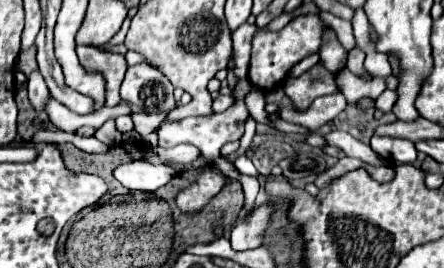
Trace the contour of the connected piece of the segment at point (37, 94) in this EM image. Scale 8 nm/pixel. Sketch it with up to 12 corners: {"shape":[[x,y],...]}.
{"shape":[[38,71],[28,75],[28,97],[36,111],[50,97],[44,77]]}

